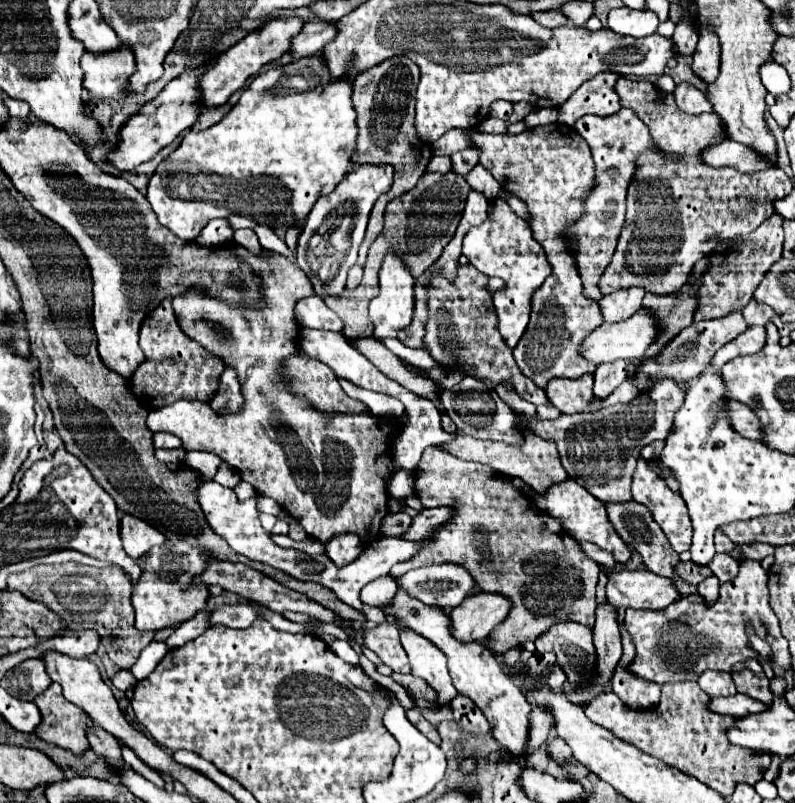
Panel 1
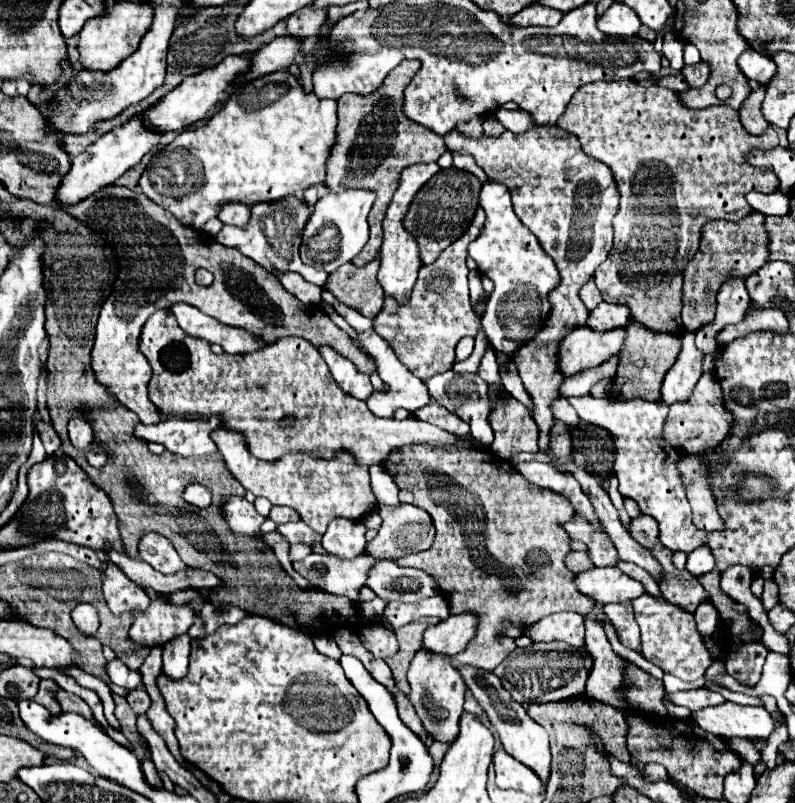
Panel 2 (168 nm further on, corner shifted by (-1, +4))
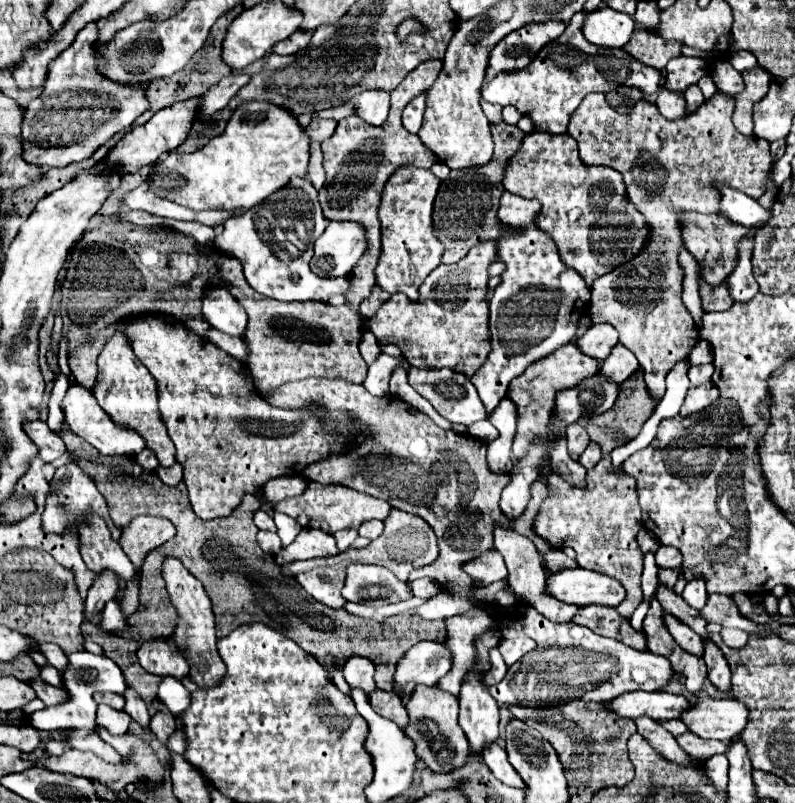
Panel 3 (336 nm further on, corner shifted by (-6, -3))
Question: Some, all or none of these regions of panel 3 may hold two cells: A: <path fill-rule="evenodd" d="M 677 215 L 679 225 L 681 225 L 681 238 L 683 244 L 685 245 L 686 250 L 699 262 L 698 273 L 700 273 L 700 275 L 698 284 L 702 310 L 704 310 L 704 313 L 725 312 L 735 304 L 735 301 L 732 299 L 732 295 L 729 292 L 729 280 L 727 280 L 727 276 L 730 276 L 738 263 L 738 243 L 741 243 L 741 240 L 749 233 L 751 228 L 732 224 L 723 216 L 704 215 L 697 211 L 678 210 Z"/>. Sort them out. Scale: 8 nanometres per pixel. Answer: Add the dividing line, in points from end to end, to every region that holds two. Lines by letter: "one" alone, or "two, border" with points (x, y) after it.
A: two, border (699, 262), (702, 267), (700, 275), (707, 282), (712, 285), (726, 279)

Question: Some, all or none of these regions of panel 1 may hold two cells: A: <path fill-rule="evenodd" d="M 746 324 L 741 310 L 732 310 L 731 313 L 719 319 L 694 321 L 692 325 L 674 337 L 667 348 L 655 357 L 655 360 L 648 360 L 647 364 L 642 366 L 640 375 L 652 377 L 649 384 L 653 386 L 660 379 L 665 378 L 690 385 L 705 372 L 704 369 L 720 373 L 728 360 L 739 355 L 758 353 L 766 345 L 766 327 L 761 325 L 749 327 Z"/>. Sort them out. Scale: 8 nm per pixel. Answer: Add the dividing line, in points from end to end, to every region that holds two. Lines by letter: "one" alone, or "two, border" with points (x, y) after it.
A: two, border (748, 327), (724, 344), (711, 357), (711, 361), (706, 368), (707, 370)

